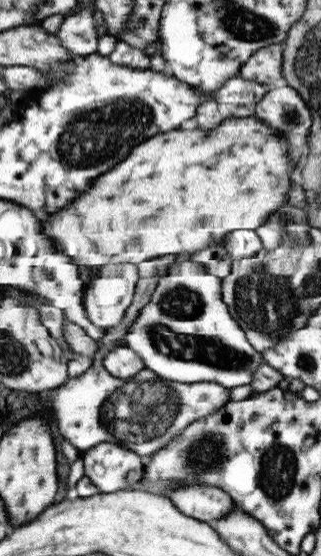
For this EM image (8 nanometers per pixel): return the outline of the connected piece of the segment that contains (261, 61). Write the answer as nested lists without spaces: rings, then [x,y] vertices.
[[[277,43],[255,51],[242,64],[237,75],[248,81],[258,81],[270,85],[281,77],[282,50],[282,44]]]

